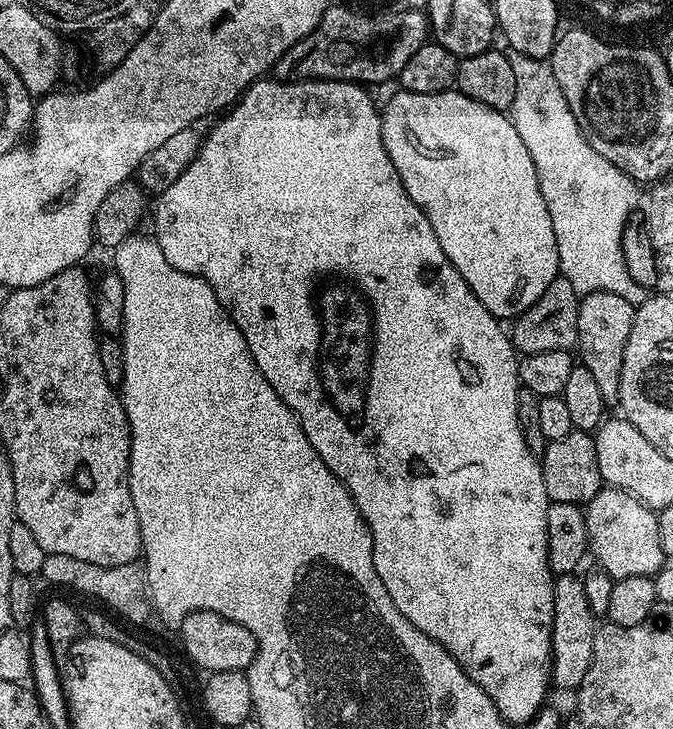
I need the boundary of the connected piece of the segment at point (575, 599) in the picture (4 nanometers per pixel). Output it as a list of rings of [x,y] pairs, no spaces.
[[[567,572],[554,579],[554,618],[552,619],[552,678],[551,683],[560,688],[575,690],[586,669],[590,667],[590,654],[594,650],[594,638],[598,616],[592,612],[587,601],[584,580],[579,575]]]

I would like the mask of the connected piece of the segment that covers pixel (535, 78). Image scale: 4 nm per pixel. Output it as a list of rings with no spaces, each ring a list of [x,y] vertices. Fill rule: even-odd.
[[[513,51],[507,53],[507,58],[510,62],[510,67],[514,70],[514,82],[516,83],[514,102],[510,109],[510,119],[518,130],[518,134],[522,138],[526,150],[530,150],[530,158],[534,158],[534,170],[538,170],[538,186],[542,186],[542,198],[546,198],[546,210],[550,210],[550,222],[554,226],[554,238],[558,242],[559,275],[564,276],[566,282],[570,282],[570,286],[574,286],[574,290],[578,294],[609,292],[610,294],[619,294],[621,298],[626,298],[626,302],[630,302],[633,306],[646,302],[650,295],[649,289],[644,289],[643,286],[632,277],[631,270],[624,265],[623,244],[624,223],[627,222],[628,215],[635,210],[636,203],[638,203],[639,200],[641,203],[642,200],[641,185],[637,183],[637,181],[631,180],[622,170],[618,170],[618,166],[614,166],[614,162],[606,162],[606,158],[602,158],[602,154],[598,154],[598,150],[594,150],[594,146],[590,146],[590,142],[586,142],[586,138],[582,134],[582,130],[578,126],[578,122],[574,118],[570,106],[566,102],[566,94],[562,94],[562,86],[558,86],[558,78],[554,78],[554,70],[547,59],[539,60],[538,58],[530,58],[526,54]]]

